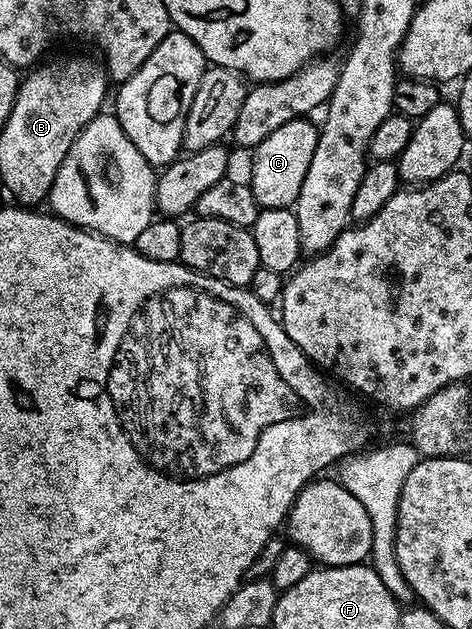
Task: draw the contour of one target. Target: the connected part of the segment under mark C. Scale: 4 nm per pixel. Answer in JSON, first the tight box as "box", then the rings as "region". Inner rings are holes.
{"box":[249,117,318,209],"region":[[[307,117],[286,122],[253,149],[253,172],[249,186],[261,209],[290,208],[299,197],[318,141],[317,125],[311,122]]]}

